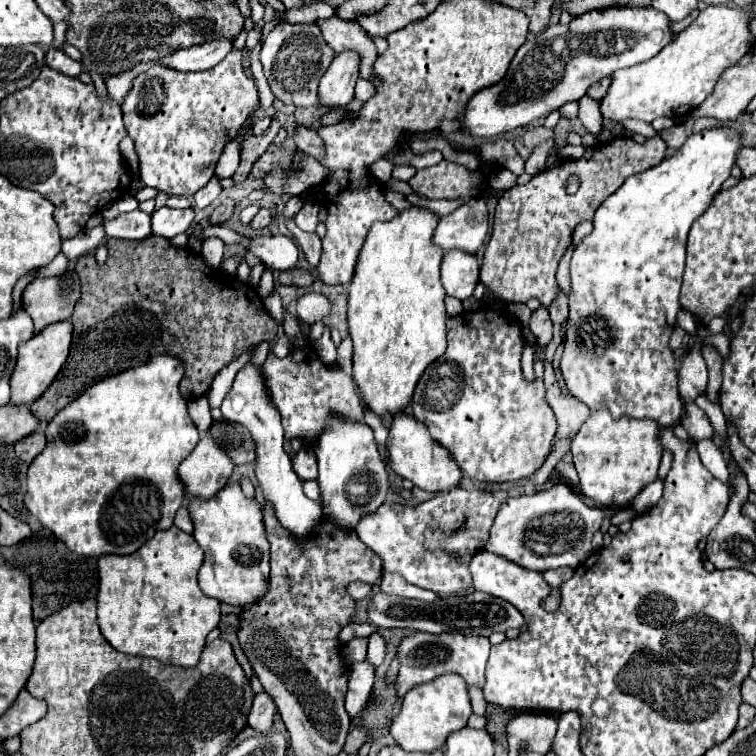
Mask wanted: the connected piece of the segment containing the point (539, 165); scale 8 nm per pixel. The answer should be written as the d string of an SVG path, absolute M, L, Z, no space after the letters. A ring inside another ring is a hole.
M553 138L547 140L547 142L543 142L543 144L539 144L539 146L535 148L535 152L531 154L531 158L525 162L525 172L527 172L529 176L539 174L539 172L545 168L545 160L547 160L547 156L549 156L551 152L553 152Z

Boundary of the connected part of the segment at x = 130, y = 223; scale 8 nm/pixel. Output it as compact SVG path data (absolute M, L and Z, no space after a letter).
M133 210L133 212L119 214L117 218L111 220L103 220L103 228L107 238L143 240L151 236L151 216L141 210Z

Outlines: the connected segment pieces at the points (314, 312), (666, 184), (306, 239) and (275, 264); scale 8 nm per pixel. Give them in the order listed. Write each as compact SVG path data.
M307 292L297 300L297 318L303 324L315 324L317 320L329 316L329 312L331 312L331 304L325 294Z
M709 128L699 134L693 134L673 156L665 158L661 164L645 170L643 174L631 176L617 192L613 192L595 212L593 218L593 232L583 238L579 246L575 246L573 258L571 258L571 296L569 296L569 326L567 326L567 338L565 338L565 354L561 358L561 374L565 378L565 384L571 392L571 396L579 398L585 402L591 410L601 410L609 408L613 418L619 416L629 416L629 418L651 418L659 426L669 428L671 424L677 424L681 414L683 414L683 400L677 390L677 368L675 368L675 358L669 348L669 338L675 328L675 316L681 310L679 306L679 288L681 288L681 278L683 278L683 268L685 268L685 244L687 244L687 234L693 222L697 220L699 214L705 212L707 204L711 204L713 196L721 190L721 184L729 178L731 168L735 166L735 160L741 150L741 132L735 128Z
M287 218L287 220L285 220L285 226L289 228L289 232L293 234L293 238L295 238L295 240L299 242L299 246L303 248L303 252L305 252L305 256L307 256L311 268L315 268L317 262L319 262L319 256L321 256L321 240L319 240L319 236L317 236L317 234L307 234L307 232L299 230L297 224L293 222L293 218Z
M251 234L245 252L251 252L273 270L291 270L295 268L295 254L299 254L299 248L287 236Z

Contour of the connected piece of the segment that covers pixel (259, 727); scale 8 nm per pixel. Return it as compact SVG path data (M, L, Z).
M261 692L261 694L257 694L255 700L253 700L251 712L249 712L249 716L247 716L247 726L253 728L255 732L267 734L267 732L271 732L273 716L275 716L275 702L271 700L269 694Z

